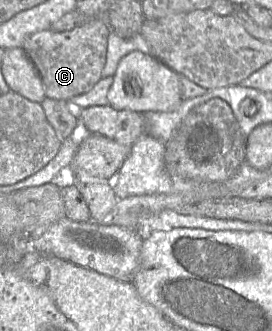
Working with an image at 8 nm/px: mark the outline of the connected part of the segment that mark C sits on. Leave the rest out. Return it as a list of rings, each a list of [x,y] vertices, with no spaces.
[[[100,18],[70,31],[39,31],[25,40],[22,48],[37,68],[47,97],[68,101],[72,97],[89,92],[95,86],[103,77],[110,31],[109,24]]]

